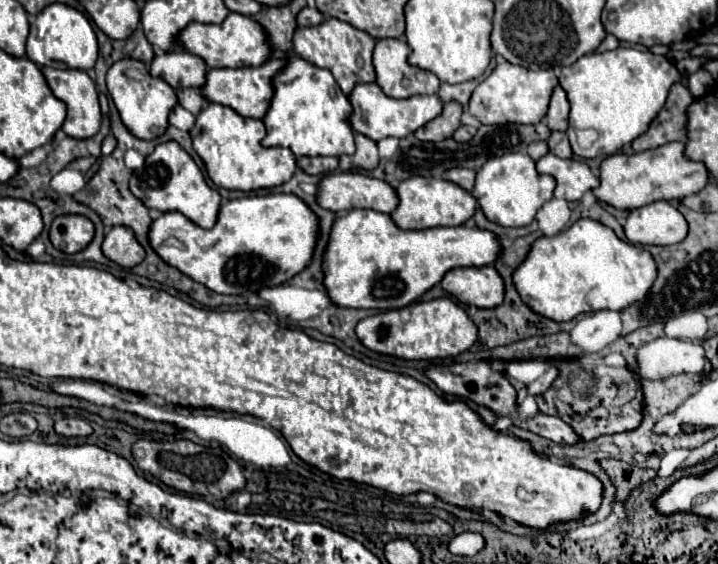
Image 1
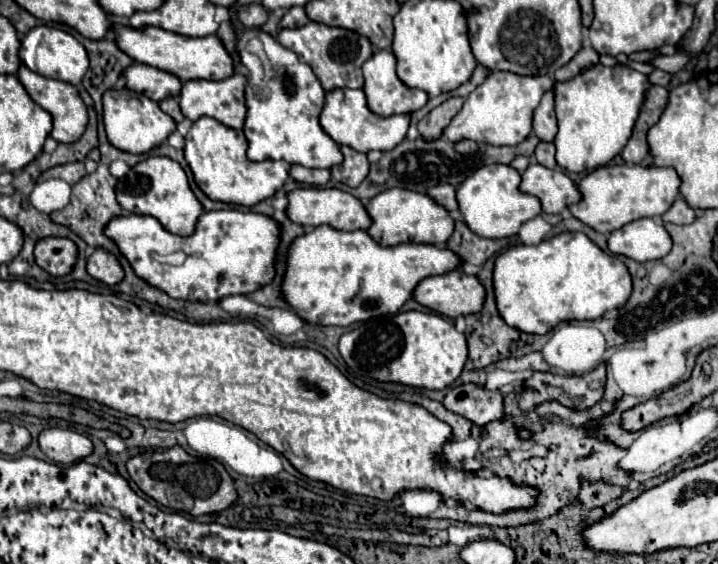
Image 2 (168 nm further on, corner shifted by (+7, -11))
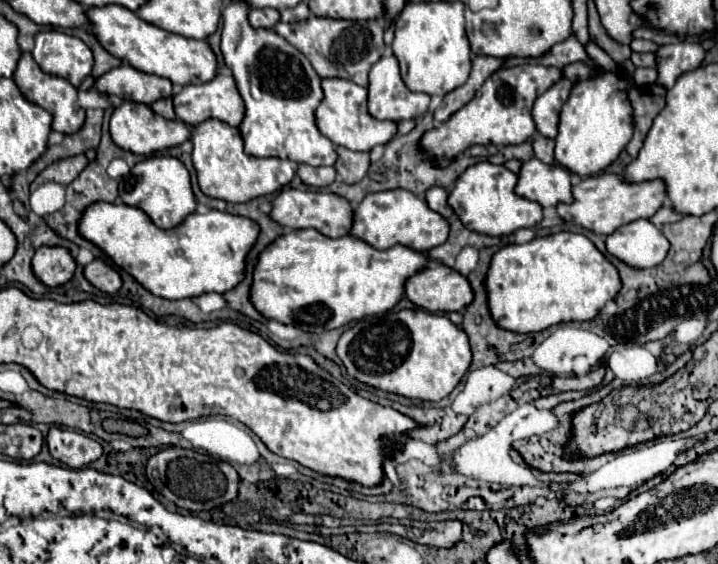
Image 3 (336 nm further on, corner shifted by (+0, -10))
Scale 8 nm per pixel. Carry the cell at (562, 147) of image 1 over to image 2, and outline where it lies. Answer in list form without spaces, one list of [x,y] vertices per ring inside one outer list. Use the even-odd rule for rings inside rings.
[[[539,142],[539,146],[535,148],[535,162],[539,162],[545,168],[557,168],[555,144],[551,144],[551,142]]]

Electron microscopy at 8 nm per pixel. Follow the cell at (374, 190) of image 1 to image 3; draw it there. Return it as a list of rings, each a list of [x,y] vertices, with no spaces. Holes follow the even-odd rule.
[[[284,189],[272,201],[270,219],[282,227],[290,229],[316,229],[330,239],[338,239],[350,233],[352,227],[352,207],[346,199],[332,195],[332,193],[318,193],[318,191],[298,191],[298,189]]]

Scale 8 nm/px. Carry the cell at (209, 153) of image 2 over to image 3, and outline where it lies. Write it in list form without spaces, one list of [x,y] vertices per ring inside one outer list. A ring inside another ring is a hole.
[[[206,119],[200,125],[196,125],[190,141],[194,143],[192,161],[198,173],[198,185],[202,193],[208,197],[216,197],[228,203],[246,203],[254,197],[280,191],[296,175],[298,164],[290,159],[260,159],[246,155],[240,131],[218,119]]]

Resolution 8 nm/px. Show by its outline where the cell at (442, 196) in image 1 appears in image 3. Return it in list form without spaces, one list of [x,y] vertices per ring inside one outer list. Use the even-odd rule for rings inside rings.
[[[392,189],[380,193],[368,193],[362,203],[354,209],[350,235],[366,241],[374,249],[388,249],[394,245],[404,245],[412,251],[426,253],[432,247],[438,247],[446,241],[450,227],[442,215],[430,211],[426,201],[418,199],[414,193],[406,189]]]

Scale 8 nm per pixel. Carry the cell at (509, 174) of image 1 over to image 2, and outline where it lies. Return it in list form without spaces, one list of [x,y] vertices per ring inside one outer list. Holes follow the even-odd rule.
[[[491,164],[467,176],[467,180],[457,188],[459,210],[467,226],[475,234],[487,238],[515,236],[523,222],[541,214],[539,198],[521,192],[519,184],[521,184],[521,174],[513,166],[505,166],[505,164]]]

